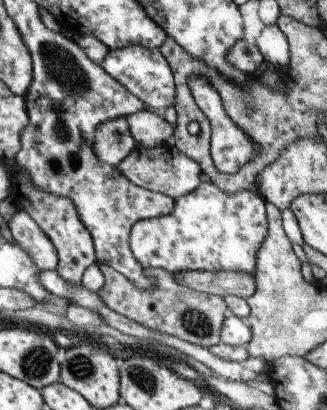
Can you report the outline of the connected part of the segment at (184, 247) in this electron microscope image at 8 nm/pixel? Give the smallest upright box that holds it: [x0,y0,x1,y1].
[129,174,268,274]

